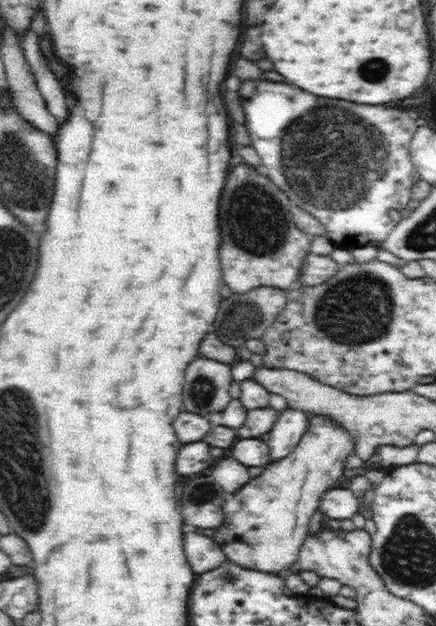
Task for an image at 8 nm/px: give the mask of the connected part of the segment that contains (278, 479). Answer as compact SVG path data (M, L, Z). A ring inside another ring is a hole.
M314 415L309 418L307 431L302 435L298 446L284 458L268 464L261 474L244 484L233 493L232 498L222 504L224 520L213 539L221 546L227 559L244 568L282 576L290 570L290 565L298 561L299 550L309 536L308 524L318 510L321 495L328 489L338 487L345 480L344 469L346 458L354 452L354 441L342 425L326 417Z

